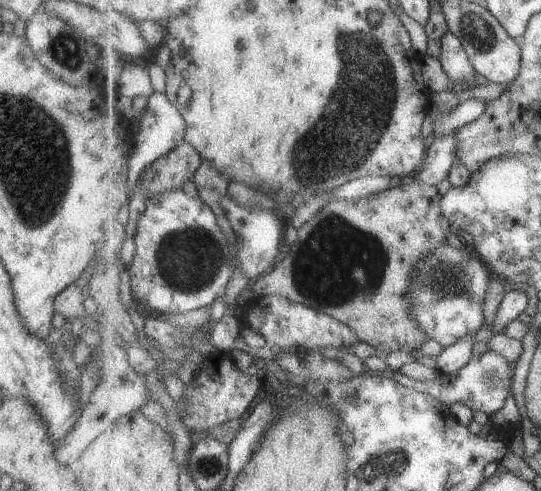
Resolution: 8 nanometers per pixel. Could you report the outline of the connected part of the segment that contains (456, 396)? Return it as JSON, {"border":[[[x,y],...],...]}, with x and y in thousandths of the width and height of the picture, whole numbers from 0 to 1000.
{"border":[[[900,713],[884,729],[871,729],[871,735],[860,747],[843,756],[837,764],[815,762],[811,770],[804,768],[799,774],[769,776],[736,756],[723,760],[723,766],[754,790],[797,802],[826,825],[837,825],[837,821],[848,817],[863,823],[874,839],[893,837],[900,847],[911,845],[911,841],[919,841],[922,833],[933,829],[933,813],[943,807],[943,800],[948,800],[948,792],[945,792],[946,764],[945,739],[913,713]]]}

